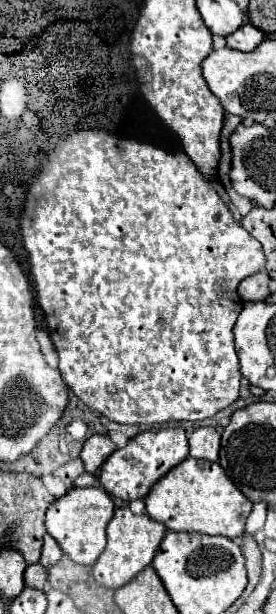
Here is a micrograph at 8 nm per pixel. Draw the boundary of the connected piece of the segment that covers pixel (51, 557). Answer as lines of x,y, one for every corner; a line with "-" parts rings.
45,535
43,537
43,553
41,553
39,563
43,567
51,567
61,559
61,555
63,555
63,551
61,551
61,547
57,547
57,541
51,535

